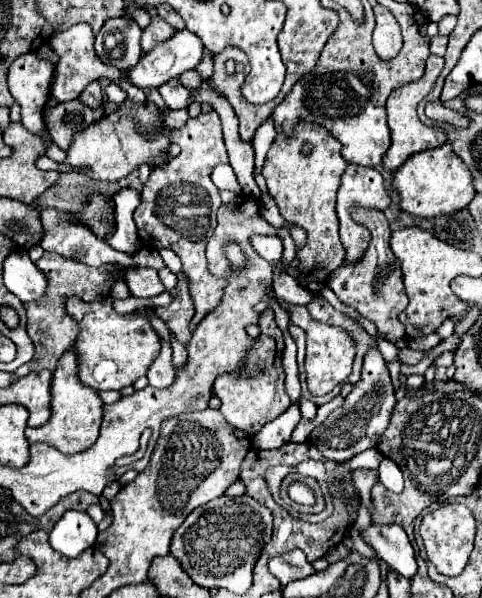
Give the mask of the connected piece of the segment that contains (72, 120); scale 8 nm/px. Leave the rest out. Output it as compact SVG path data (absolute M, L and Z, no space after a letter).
M80 100L52 106L46 112L46 128L48 134L52 136L52 142L56 142L62 150L66 150L76 132L84 130L86 126L98 122L104 116L104 106L106 102L102 102L100 108L88 108Z

